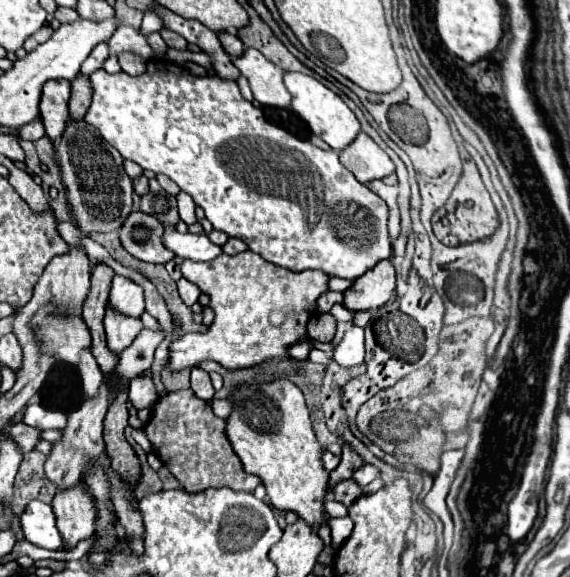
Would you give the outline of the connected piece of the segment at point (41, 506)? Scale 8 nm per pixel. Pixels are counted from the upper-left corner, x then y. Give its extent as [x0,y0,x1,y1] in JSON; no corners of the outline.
[20,501,64,550]

